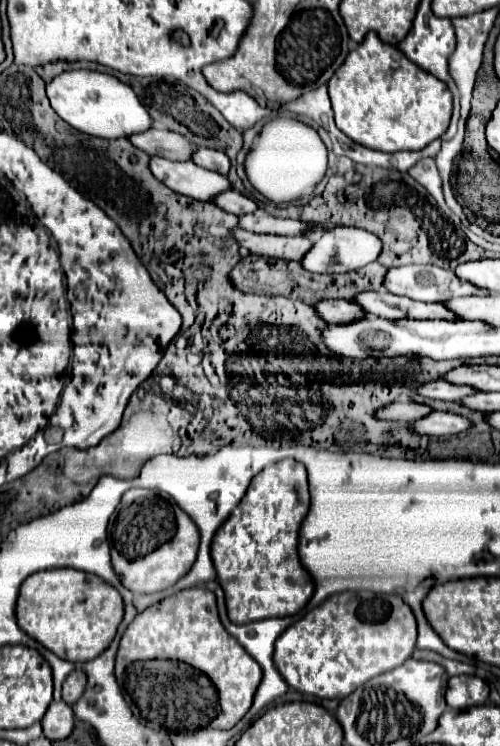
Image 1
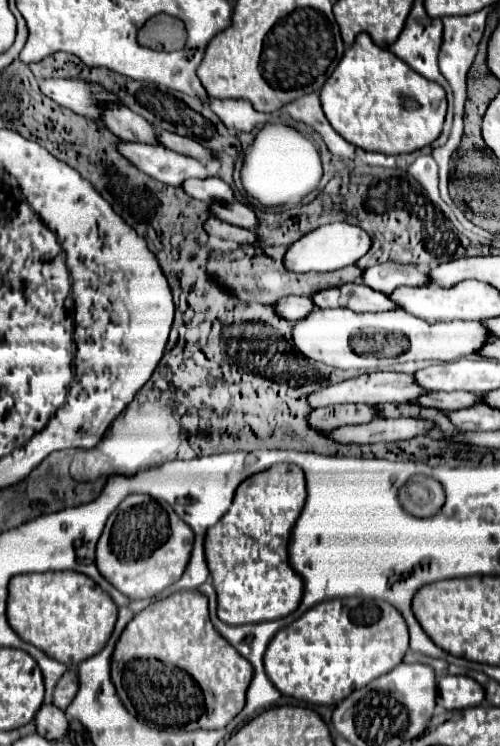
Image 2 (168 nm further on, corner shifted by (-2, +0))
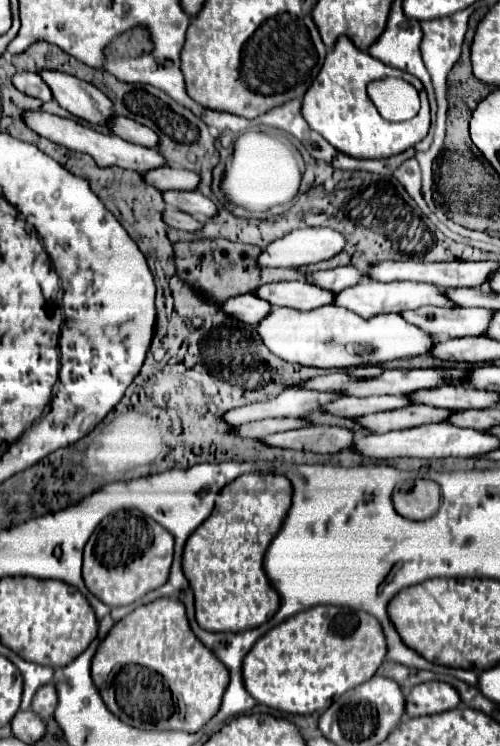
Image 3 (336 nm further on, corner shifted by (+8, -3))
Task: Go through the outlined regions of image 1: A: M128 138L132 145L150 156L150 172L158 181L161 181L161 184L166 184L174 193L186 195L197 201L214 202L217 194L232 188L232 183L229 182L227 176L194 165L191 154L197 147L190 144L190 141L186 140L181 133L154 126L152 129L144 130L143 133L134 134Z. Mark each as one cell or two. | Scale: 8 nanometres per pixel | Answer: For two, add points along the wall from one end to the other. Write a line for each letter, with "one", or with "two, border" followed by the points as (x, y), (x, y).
A: two, border (150, 156), (162, 156), (170, 160), (190, 160)

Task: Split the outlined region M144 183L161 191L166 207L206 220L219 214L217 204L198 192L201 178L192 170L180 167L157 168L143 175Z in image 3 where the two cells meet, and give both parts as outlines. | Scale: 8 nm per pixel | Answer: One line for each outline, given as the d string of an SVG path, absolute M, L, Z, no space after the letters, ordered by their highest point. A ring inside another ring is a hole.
M180 167L157 168L156 171L143 175L144 183L154 186L162 192L194 192L197 191L201 178L192 170Z
M162 192L166 207L186 212L194 218L206 220L219 214L217 204L213 203L202 192Z

